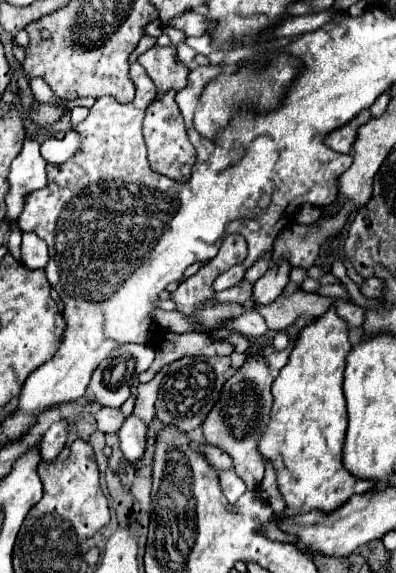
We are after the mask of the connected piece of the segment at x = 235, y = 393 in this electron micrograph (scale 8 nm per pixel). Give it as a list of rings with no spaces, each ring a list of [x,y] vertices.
[[[249,357],[247,365],[243,365],[239,371],[235,371],[221,393],[221,401],[213,407],[213,411],[207,415],[203,423],[203,435],[209,445],[215,445],[223,451],[227,451],[233,459],[235,473],[245,481],[247,489],[257,489],[263,481],[265,461],[257,451],[257,443],[261,437],[261,431],[267,427],[269,411],[271,411],[271,383],[273,377],[269,373],[267,361],[263,357]]]

